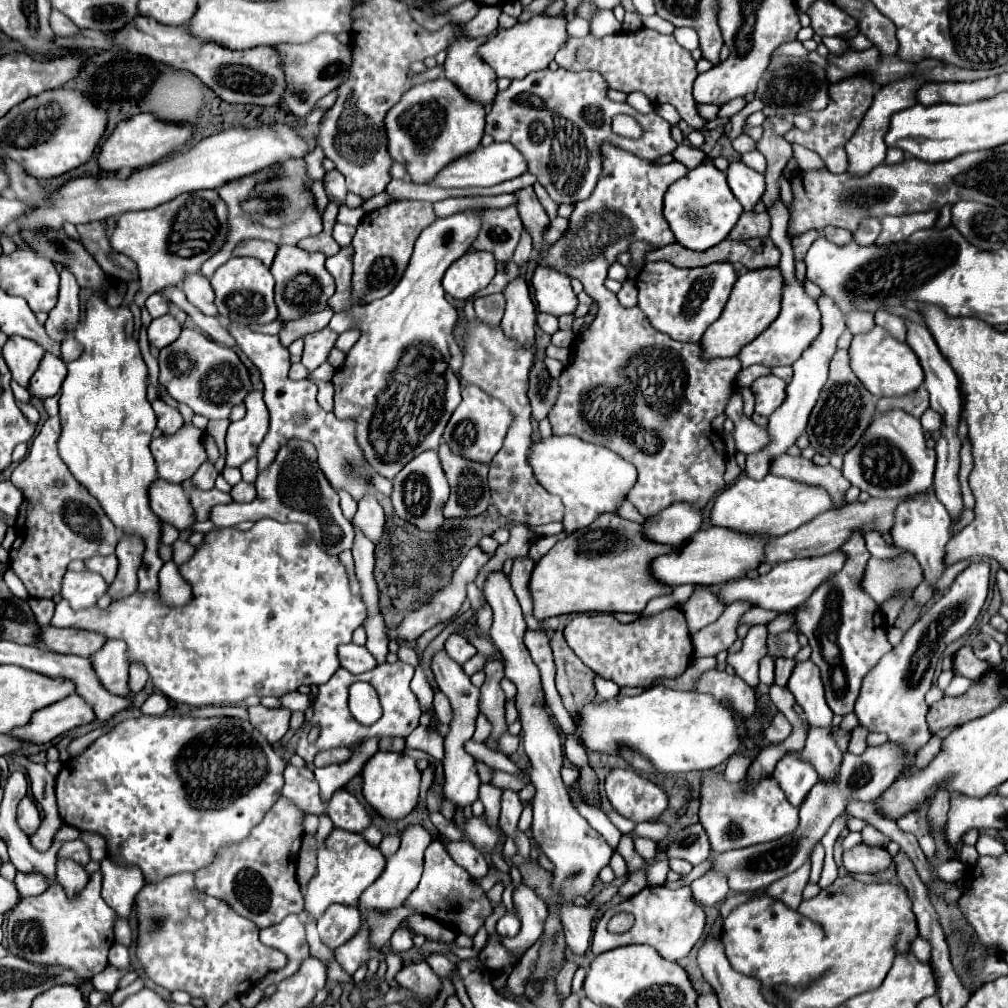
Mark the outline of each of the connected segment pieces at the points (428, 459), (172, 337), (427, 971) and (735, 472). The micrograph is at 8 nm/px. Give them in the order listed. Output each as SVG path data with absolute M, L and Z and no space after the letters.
M424 451L418 457L414 457L396 477L394 477L394 489L392 489L392 505L394 511L400 519L416 525L418 529L426 531L426 533L436 533L442 529L444 523L444 515L442 509L448 501L450 495L450 487L446 481L446 475L442 471L440 459L436 451Z
M168 313L158 319L152 319L152 323L148 325L148 341L152 347L162 349L162 347L174 343L178 339L180 331L182 331L180 323Z
M426 961L404 965L396 973L396 983L406 989L414 989L418 993L418 997L422 997L422 999L436 997L440 991L440 979Z
M730 457L726 463L726 470L724 474L724 479L727 484L732 483L741 473L741 470L734 458Z

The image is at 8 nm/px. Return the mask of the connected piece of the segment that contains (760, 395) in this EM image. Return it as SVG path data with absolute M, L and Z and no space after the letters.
M774 375L760 377L752 383L752 391L756 397L756 413L772 415L786 397L786 383Z

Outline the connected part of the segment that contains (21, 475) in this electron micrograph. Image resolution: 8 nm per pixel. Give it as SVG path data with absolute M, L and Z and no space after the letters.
M48 417L34 437L26 459L12 471L12 483L22 489L24 503L14 525L16 541L10 549L10 567L32 597L58 595L62 573L66 573L70 561L112 555L120 539L116 535L118 529L106 517L100 503L74 479L66 463L58 457L60 433L60 417Z

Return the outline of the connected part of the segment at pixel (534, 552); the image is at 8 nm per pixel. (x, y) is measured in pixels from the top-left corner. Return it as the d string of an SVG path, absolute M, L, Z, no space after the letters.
M562 531L562 533L558 533L558 535L552 535L552 537L538 537L534 543L532 543L532 547L530 547L530 551L528 551L528 557L532 559L532 561L540 561L558 541L562 541L566 537L566 531Z

